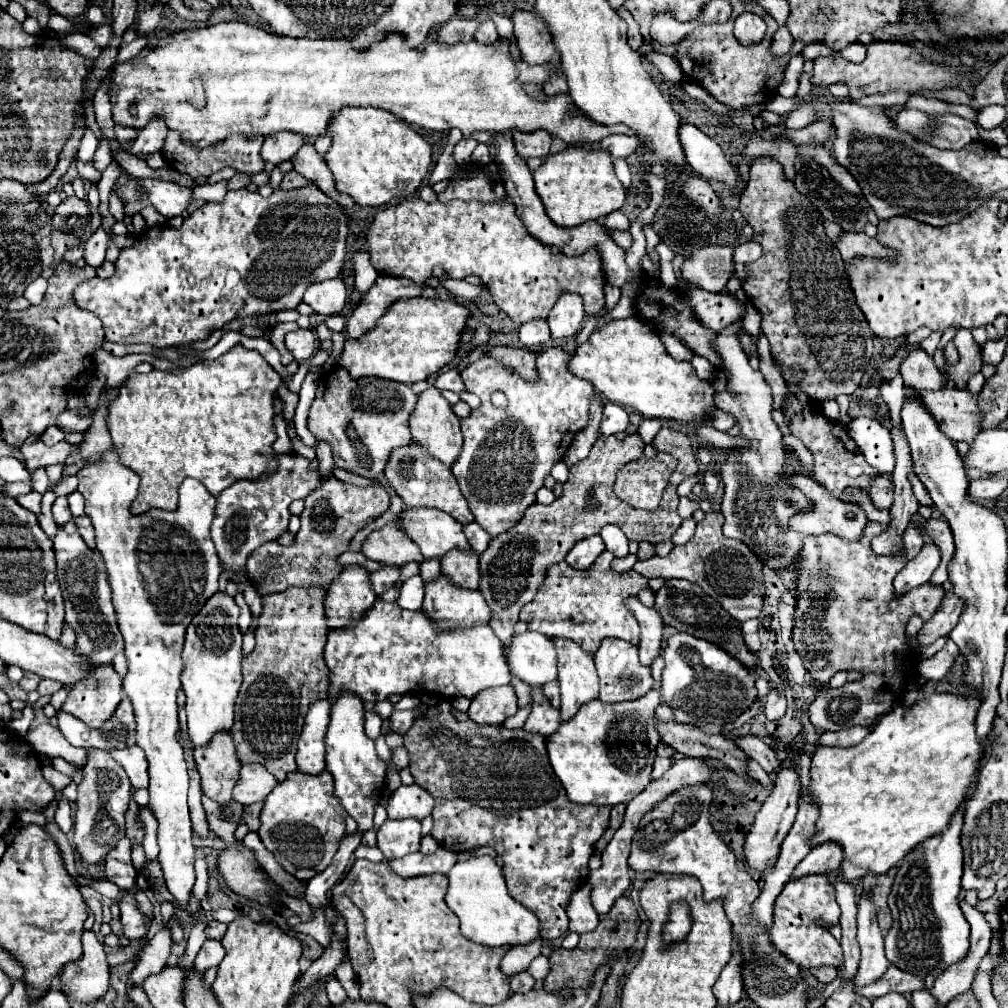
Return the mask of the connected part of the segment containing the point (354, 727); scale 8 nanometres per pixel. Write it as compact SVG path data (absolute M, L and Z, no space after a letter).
M342 694L332 704L332 720L326 734L326 770L334 776L334 796L340 800L342 808L348 816L352 816L358 824L360 832L368 832L372 828L374 808L384 790L386 764L378 758L374 740L370 740L364 732L364 704L354 694Z

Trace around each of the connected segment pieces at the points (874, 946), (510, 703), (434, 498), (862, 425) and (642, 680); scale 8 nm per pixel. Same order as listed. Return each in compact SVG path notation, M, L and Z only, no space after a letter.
M862 896L858 904L856 940L860 944L860 966L854 978L854 986L864 988L868 984L878 982L890 966L890 962L884 956L884 942L882 942L882 932L876 922L876 908L866 896Z
M498 686L486 692L480 692L470 708L468 716L478 726L502 726L506 718L516 712L516 694L512 686Z
M408 444L406 448L396 448L386 464L384 476L388 478L388 482L392 484L392 488L396 490L396 494L404 500L404 504L408 508L436 508L436 510L448 512L460 524L474 522L474 516L468 508L466 498L462 496L462 492L458 488L458 480L454 478L454 474L448 468L442 468L442 464L438 464L438 460L430 460L430 456L426 456L426 452L422 452L422 448L418 448L418 444Z
M862 416L852 420L848 426L850 438L862 450L866 462L878 470L880 476L892 476L896 458L894 458L894 444L890 438L890 430L886 424L872 416Z
M604 640L602 648L598 648L594 656L594 664L600 676L600 700L602 702L626 702L642 698L650 688L654 688L654 678L650 674L650 668L642 666L638 660L638 648L632 644L626 644L624 640Z

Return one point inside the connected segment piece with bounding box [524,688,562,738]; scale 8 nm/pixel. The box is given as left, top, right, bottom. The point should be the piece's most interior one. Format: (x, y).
(544, 720)

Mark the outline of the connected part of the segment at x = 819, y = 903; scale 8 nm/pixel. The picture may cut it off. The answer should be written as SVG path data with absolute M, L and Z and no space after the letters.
M804 876L794 882L788 882L784 892L774 902L774 926L770 928L772 942L782 954L800 964L802 974L806 974L810 968L820 968L824 964L840 966L842 962L842 950L838 940L826 928L816 924L838 924L840 906L834 894L834 886L828 884L826 876Z

